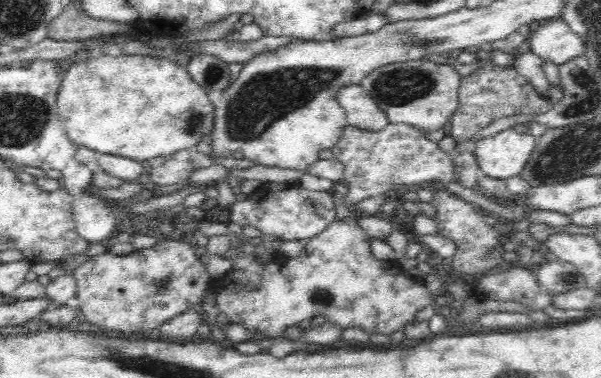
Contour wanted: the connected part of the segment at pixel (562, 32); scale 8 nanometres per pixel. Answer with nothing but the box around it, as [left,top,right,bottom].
[525,17,583,65]

